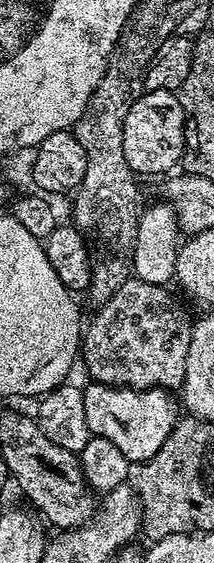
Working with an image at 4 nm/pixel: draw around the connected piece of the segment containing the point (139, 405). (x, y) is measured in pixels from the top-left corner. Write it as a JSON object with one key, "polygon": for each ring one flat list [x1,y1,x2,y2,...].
{"polygon":[[88,382,82,388,85,401,85,421,92,436,113,441,130,464,143,463,161,445,177,422,175,403,162,387,136,389,134,387,112,387,109,383]]}

